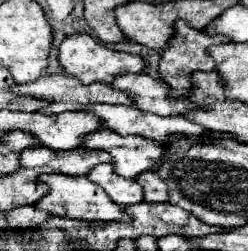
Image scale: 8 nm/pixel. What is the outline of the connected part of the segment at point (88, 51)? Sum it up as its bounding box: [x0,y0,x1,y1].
[58,33,144,83]

